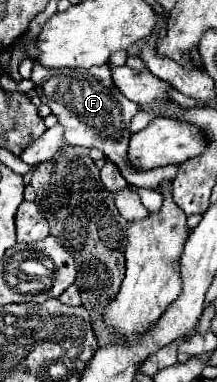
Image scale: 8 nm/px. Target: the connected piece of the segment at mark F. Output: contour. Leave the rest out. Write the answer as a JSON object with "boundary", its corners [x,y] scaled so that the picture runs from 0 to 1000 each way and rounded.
{"boundary":[[[152,160],[143,212],[161,217],[161,238],[189,270],[226,275],[272,327],[290,327],[300,369],[318,380],[465,390],[484,411],[512,416],[558,442],[567,469],[622,490],[724,495],[751,469],[806,469],[816,458],[806,432],[770,432],[770,437],[696,442],[696,448],[576,442],[594,322],[613,301],[631,296],[631,275],[594,264],[585,254],[567,254],[558,243],[539,243],[539,233],[521,233],[521,212],[502,202],[502,170],[429,175],[401,186],[401,181],[226,181],[226,175],[198,175],[180,160]]]}

